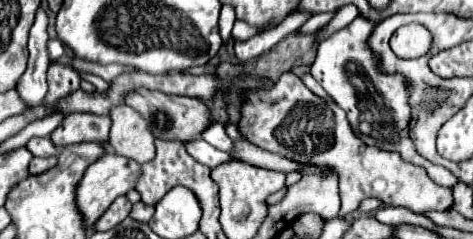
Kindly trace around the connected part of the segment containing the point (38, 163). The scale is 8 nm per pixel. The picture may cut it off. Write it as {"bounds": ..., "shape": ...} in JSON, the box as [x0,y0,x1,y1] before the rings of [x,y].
{"bounds":[29,158,57,174],"shape":[[[33,158],[31,160],[31,166],[29,166],[29,172],[31,174],[41,174],[41,172],[47,172],[51,170],[53,166],[57,166],[57,158]]]}

